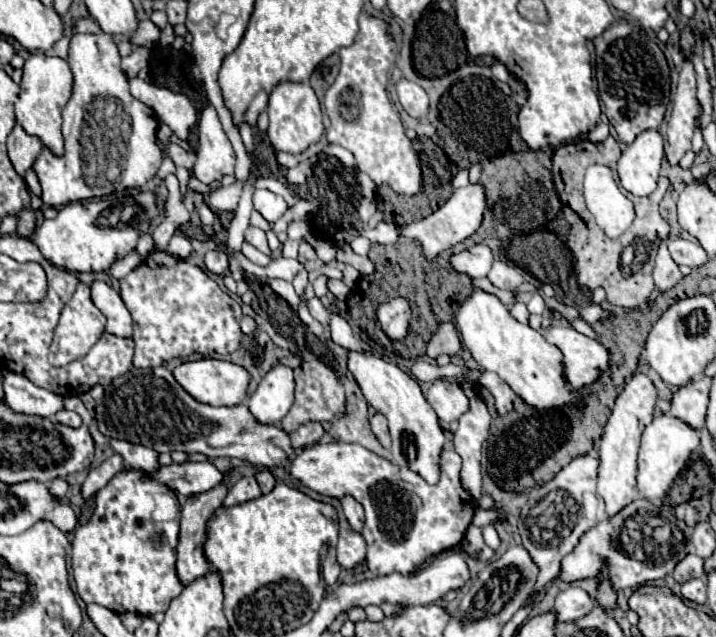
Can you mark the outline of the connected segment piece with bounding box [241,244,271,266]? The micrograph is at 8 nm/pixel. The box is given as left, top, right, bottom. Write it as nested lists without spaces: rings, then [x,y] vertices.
[[[243,244],[243,248],[241,248],[241,252],[253,262],[253,264],[257,264],[257,266],[267,266],[269,264],[269,256],[265,256],[263,252],[259,252],[257,248],[253,248],[253,246],[249,246],[249,244]]]

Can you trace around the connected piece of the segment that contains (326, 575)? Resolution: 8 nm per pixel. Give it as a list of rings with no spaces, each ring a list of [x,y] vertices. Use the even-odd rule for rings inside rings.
[[[329,548],[329,556],[323,562],[323,580],[325,580],[325,586],[327,588],[337,584],[339,572],[341,572],[341,566],[339,566],[339,562],[335,558],[335,548]]]

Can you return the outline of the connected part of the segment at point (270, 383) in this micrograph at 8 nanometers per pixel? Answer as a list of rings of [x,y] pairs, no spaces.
[[[277,364],[259,382],[257,390],[249,396],[247,406],[263,424],[277,424],[293,404],[293,370]]]

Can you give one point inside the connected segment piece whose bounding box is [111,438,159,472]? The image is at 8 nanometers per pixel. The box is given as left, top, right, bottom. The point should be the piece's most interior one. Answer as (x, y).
(134, 455)

